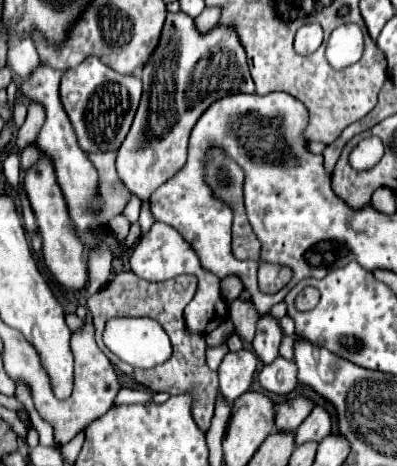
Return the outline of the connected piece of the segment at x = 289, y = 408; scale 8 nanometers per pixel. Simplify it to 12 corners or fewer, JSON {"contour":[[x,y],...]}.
{"contour":[[305,395],[279,403],[277,429],[295,431],[315,407]]}

